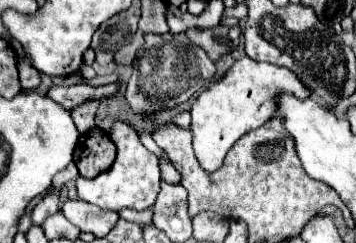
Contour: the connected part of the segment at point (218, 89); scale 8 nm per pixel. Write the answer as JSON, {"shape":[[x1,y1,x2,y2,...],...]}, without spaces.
{"shape":[[250,57,238,59,232,69,218,81,212,81,210,89,204,91,192,105,192,133,194,133,194,153,206,171,216,171,228,149,248,131,264,125,276,115,278,97,290,93,298,99,308,99,312,91,286,67,260,63]]}

